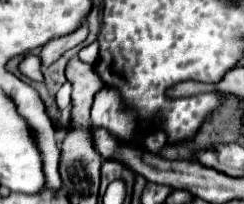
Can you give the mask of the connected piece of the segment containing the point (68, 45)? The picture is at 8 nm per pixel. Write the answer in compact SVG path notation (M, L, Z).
M82 23L82 25L80 25L76 31L72 31L70 35L62 35L62 37L52 39L50 43L46 43L46 45L42 47L42 55L40 55L40 57L42 57L42 65L48 67L48 65L54 63L56 59L60 59L64 51L80 45L86 37L88 37L88 25Z

